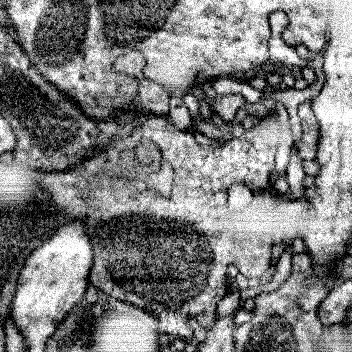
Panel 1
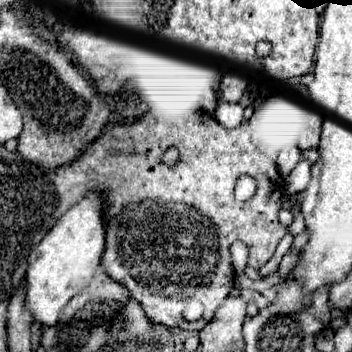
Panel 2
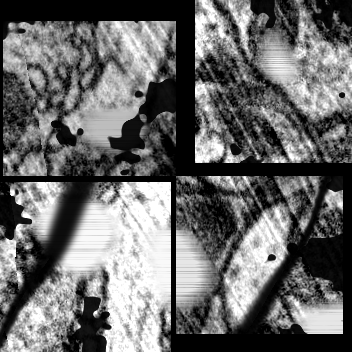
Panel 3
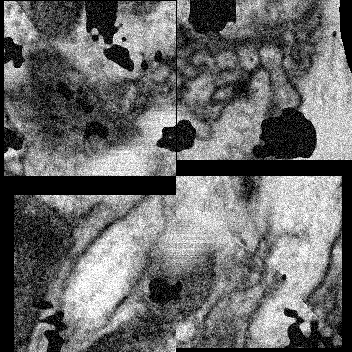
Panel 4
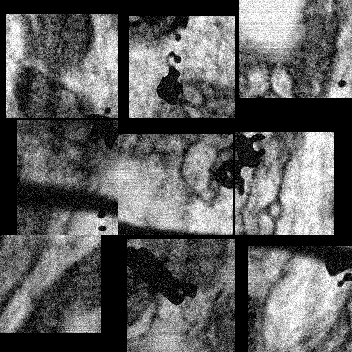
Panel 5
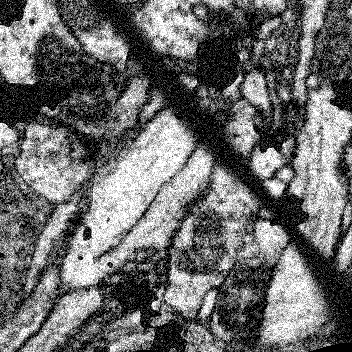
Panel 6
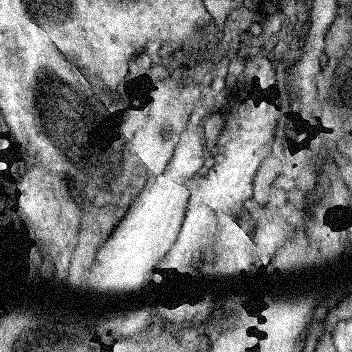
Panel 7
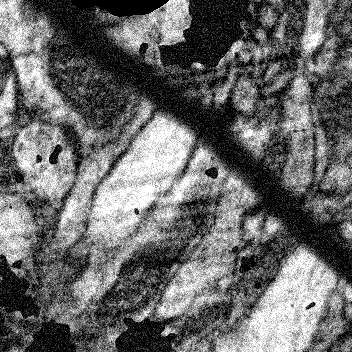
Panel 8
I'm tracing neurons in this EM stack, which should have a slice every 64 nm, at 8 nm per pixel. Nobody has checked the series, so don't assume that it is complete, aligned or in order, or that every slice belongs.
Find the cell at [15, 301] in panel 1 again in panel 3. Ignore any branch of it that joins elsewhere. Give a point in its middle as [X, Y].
[251, 284]

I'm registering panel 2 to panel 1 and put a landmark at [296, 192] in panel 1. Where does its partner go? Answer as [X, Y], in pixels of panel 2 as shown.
[303, 178]

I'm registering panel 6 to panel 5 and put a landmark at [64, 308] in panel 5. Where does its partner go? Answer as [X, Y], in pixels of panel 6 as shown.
[88, 346]

